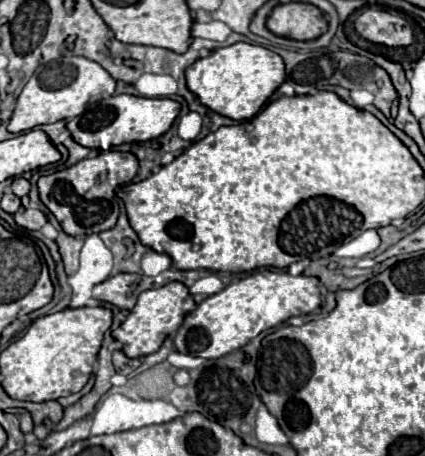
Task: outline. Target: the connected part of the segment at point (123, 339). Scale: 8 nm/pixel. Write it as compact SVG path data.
M169 282L155 290L145 290L139 294L135 308L129 312L127 320L113 330L113 338L123 344L123 352L129 358L143 358L161 348L167 336L175 334L183 322L183 316L195 308L195 300L187 286L181 282Z

